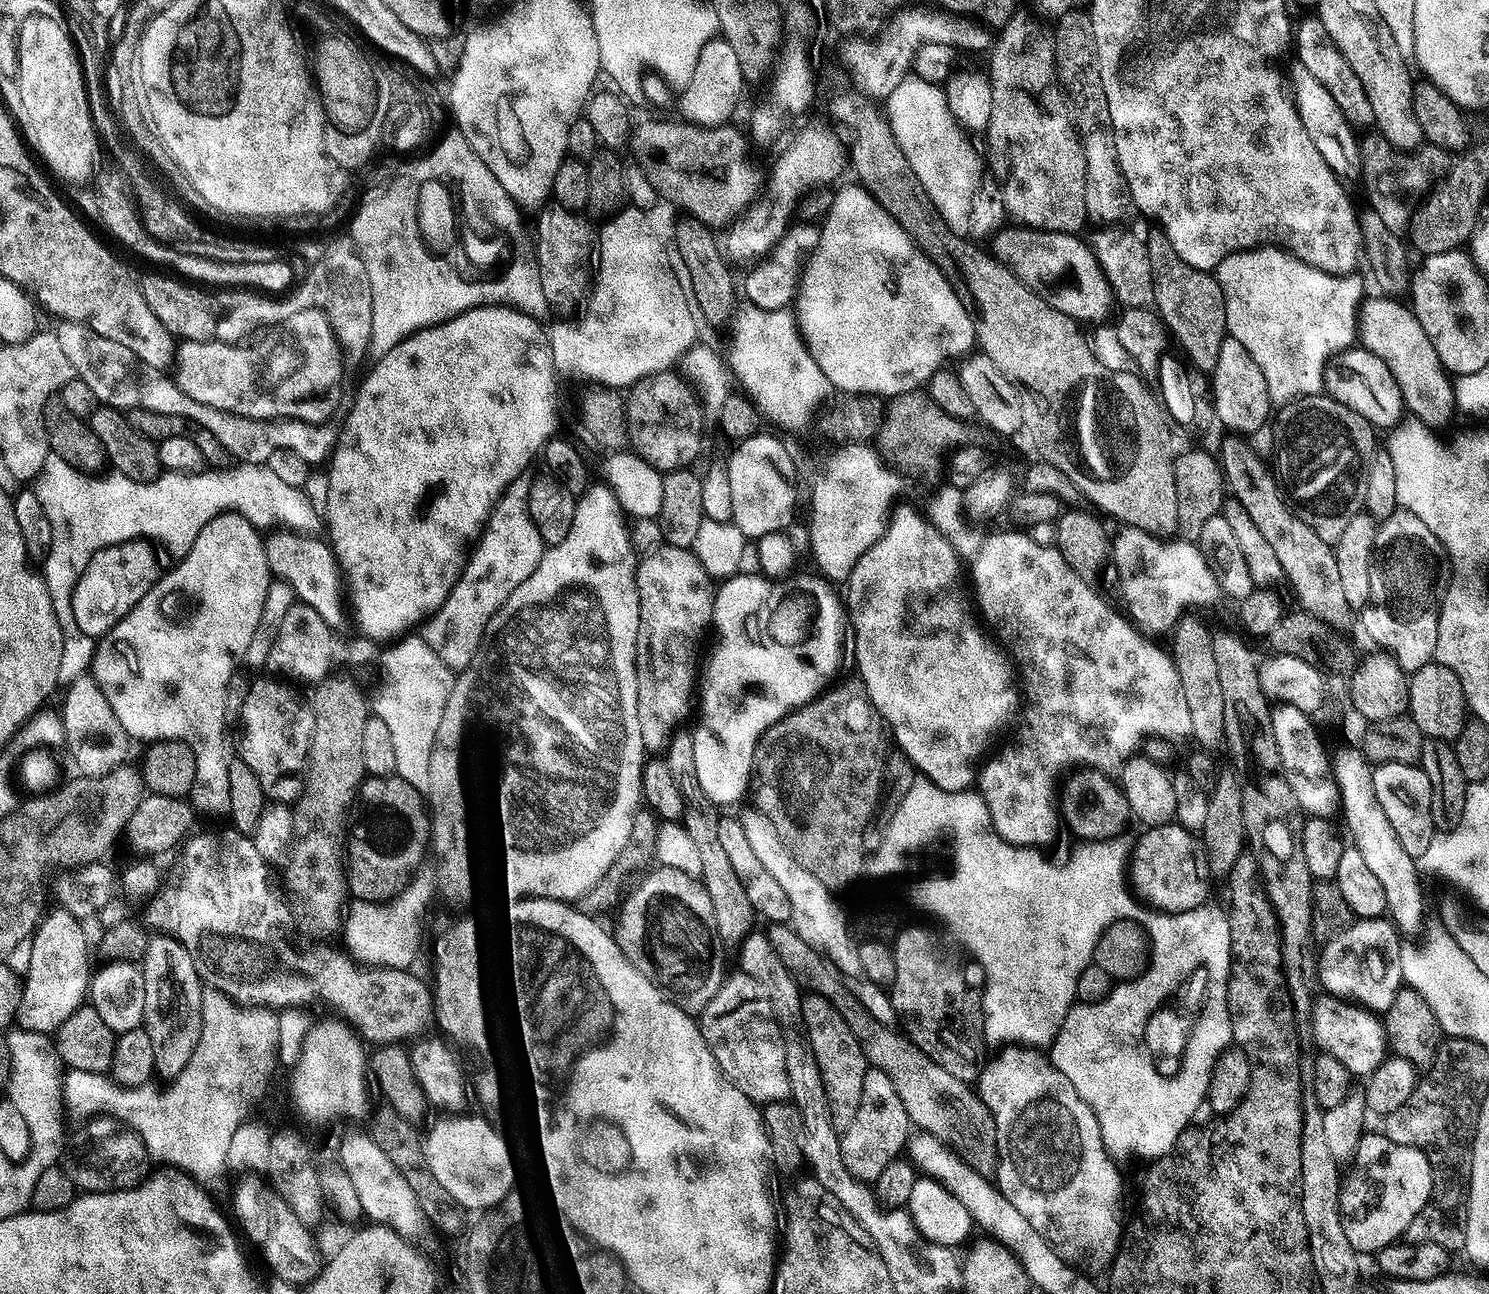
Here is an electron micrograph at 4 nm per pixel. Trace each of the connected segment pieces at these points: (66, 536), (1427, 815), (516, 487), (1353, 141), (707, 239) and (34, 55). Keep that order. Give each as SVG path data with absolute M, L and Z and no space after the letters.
M49 454L44 469L34 481L38 502L42 504L42 510L50 522L50 544L48 552L42 559L44 566L42 575L48 587L50 602L54 608L60 608L60 616L68 616L68 604L72 601L72 590L76 580L95 552L114 547L115 544L125 544L130 540L143 538L148 542L157 540L162 547L168 548L172 558L179 558L188 553L202 526L206 526L206 522L219 516L221 505L226 504L226 480L214 478L214 470L199 472L164 470L155 478L146 480L131 480L119 474L100 475L104 474L81 472L80 469L72 468L66 462L62 462L62 458Z
M1381 764L1373 767L1372 776L1374 798L1385 812L1385 820L1393 827L1398 842L1409 856L1423 857L1425 850L1434 839L1432 808L1428 805L1434 796L1423 771L1411 764Z
M527 479L515 480L497 498L455 586L444 599L444 604L423 621L422 635L426 646L442 658L447 668L462 670L472 661L492 615L504 605L510 594L514 594L514 590L518 590L518 586L522 586L522 582L526 582L526 578L530 578L530 574L534 574L545 554L545 542L528 513L529 487Z
M1301 66L1295 70L1294 82L1292 81L1294 99L1298 118L1302 118L1302 126L1306 126L1306 135L1310 142L1314 142L1318 154L1322 154L1326 166L1330 166L1335 176L1344 182L1352 179L1355 181L1360 175L1360 145L1353 126L1348 123L1345 114L1342 114L1342 110L1338 108L1338 104L1334 102L1325 86Z
M689 216L679 217L674 228L674 242L680 260L688 274L686 282L693 302L701 319L712 326L722 326L733 319L738 308L731 267L725 263L717 250L717 237L713 229Z
M46 16L29 18L22 24L22 30L16 37L16 62L19 68L19 82L23 105L30 118L28 132L36 148L40 151L39 159L48 163L48 168L64 180L84 180L93 175L92 159L96 156L98 137L92 124L91 112L88 109L87 90L84 87L84 76L77 47L71 31L63 28L60 20L49 20Z

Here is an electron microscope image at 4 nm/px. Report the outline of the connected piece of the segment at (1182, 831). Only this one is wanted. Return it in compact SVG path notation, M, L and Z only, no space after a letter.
M1177 822L1145 827L1141 832L1140 837L1135 837L1130 857L1130 882L1135 893L1147 905L1161 912L1185 912L1206 903L1214 869L1208 864L1208 851L1204 848L1201 837Z

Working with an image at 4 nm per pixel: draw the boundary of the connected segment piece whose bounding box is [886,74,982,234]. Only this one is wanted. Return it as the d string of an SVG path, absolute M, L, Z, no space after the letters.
M912 74L889 94L886 105L888 105L886 115L890 130L902 150L902 154L906 154L906 162L910 162L918 182L926 190L930 202L936 207L937 214L946 222L946 226L951 232L967 233L970 222L971 198L982 181L982 174L980 174L982 160L981 157L979 160L975 150L960 138L959 134L961 135L961 133L957 131L957 125L952 119L951 110L947 104L945 89L937 84L920 80Z

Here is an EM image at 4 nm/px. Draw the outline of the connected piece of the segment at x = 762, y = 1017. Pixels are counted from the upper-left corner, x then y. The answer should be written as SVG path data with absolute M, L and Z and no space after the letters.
M742 970L737 971L737 976L729 975L718 994L714 994L714 998L710 998L707 1006L700 1011L698 1023L702 1038L706 1038L706 1046L714 1054L716 1065L735 1088L746 1094L746 1098L763 1106L784 1102L791 1097L790 1079L786 1074L786 1036L773 1013L772 999L768 997L767 989L752 976L746 975Z

